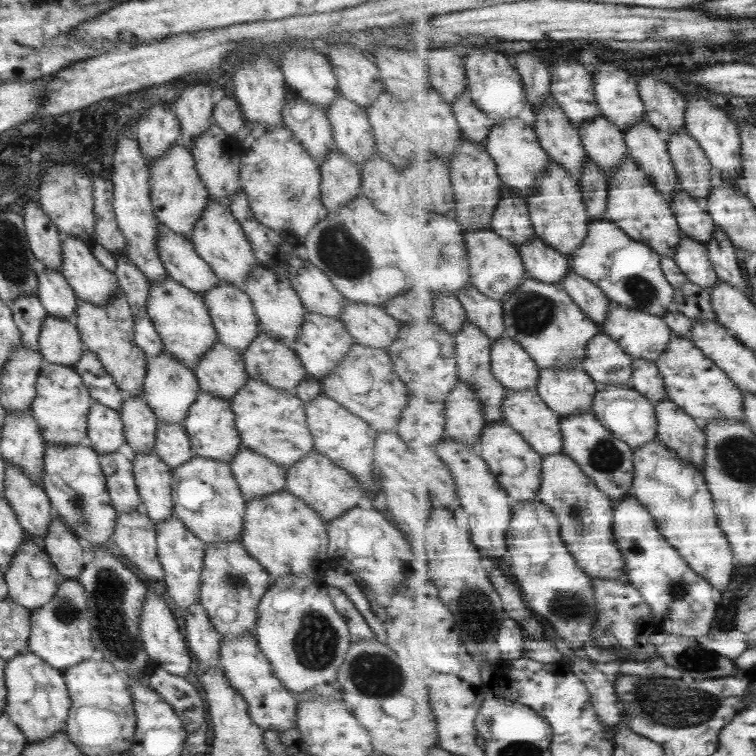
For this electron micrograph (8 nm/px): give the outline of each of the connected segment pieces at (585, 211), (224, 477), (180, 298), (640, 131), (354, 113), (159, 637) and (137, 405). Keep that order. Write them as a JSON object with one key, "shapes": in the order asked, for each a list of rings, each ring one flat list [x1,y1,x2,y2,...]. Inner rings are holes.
{"shapes":[[[551,159,528,202,537,236,562,254,570,257,576,254,588,238,593,219,585,201,581,179,570,174,564,164]],[[192,456,192,459,171,471,171,499,174,503,172,514,207,545,239,540,248,500,238,488,230,464]],[[169,277,149,285,146,312,160,335,163,350,170,353,174,359,182,361,184,366,193,369,204,357,204,353,218,342,203,295,192,292]],[[645,116,640,124,630,128,626,138,631,155,656,180,657,187,665,193,667,200,673,202,680,180,670,144,662,130]],[[338,91,335,101,326,113,335,142,334,147,362,168,376,147,366,109,348,100]],[[150,588,143,605,139,635,142,639,143,647,150,657,152,667,160,667,170,674,185,677,188,675,190,666,192,666,193,656,187,649,185,635,180,633,178,616,178,614,172,613,165,600]],[[125,394,120,416,125,440,134,453,140,455,154,452,159,424,154,411,143,398]]]}

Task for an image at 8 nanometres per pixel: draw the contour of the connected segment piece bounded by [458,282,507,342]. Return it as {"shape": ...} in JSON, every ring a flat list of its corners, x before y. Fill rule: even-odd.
{"shape":[[472,282,463,288,458,296,469,314,469,323,473,323,488,333,494,342,506,336,507,326,503,301,486,296,486,293]]}

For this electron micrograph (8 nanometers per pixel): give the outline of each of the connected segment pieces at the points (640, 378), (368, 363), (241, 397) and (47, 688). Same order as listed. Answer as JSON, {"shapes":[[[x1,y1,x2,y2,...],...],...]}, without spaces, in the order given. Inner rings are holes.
{"shapes":[[[635,359,634,368,632,381,634,388,656,403,668,400,665,376,656,362]],[[354,344,350,351,330,370,321,382,321,393,333,398,346,410,365,420,377,433,395,432,402,409,407,406,408,390,395,373,386,349,376,349]],[[248,378,230,403,241,446,246,446,246,449,286,469,313,450,313,438,305,413,306,404,294,392,280,391,263,381]],[[28,651,6,660,4,674,7,686,7,703,4,712,14,724,17,724,26,737,27,744,38,742,63,731,67,725,66,719,69,715,71,700,62,671],[40,688,46,692,46,700,48,700,46,706,38,706,38,704,34,706,30,702]]]}

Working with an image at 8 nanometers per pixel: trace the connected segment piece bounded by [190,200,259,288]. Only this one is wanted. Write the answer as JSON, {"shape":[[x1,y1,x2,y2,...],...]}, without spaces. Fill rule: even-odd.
{"shape":[[210,200,206,205,200,220,194,224,190,234,194,243,194,250,205,260,220,281,230,282,243,288,247,276,257,267,256,260,249,240,245,237,240,223,234,218,229,206,219,204,217,200]]}

